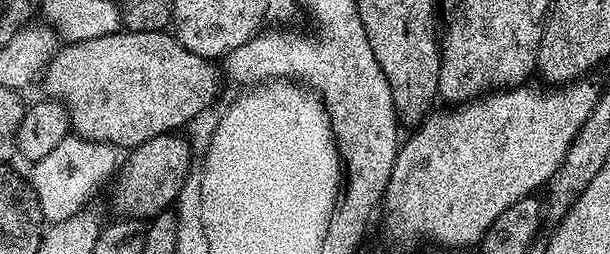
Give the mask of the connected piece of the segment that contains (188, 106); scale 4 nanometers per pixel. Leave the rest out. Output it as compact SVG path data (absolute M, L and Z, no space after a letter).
M121 29L110 36L65 46L46 68L44 84L54 94L51 96L60 97L70 112L70 126L75 136L110 143L117 149L133 149L157 135L177 132L182 129L178 127L192 122L213 105L218 95L218 71L214 67L217 66L211 60L192 53L169 30Z

